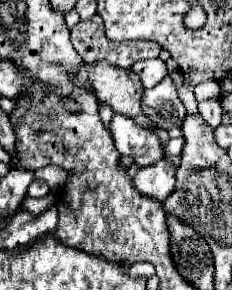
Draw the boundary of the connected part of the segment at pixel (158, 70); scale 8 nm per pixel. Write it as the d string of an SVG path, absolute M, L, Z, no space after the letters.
M161 59L137 61L131 69L141 77L143 87L153 87L153 85L157 85L163 77L169 75L169 71L167 71L167 67L165 67L165 63L163 63Z

